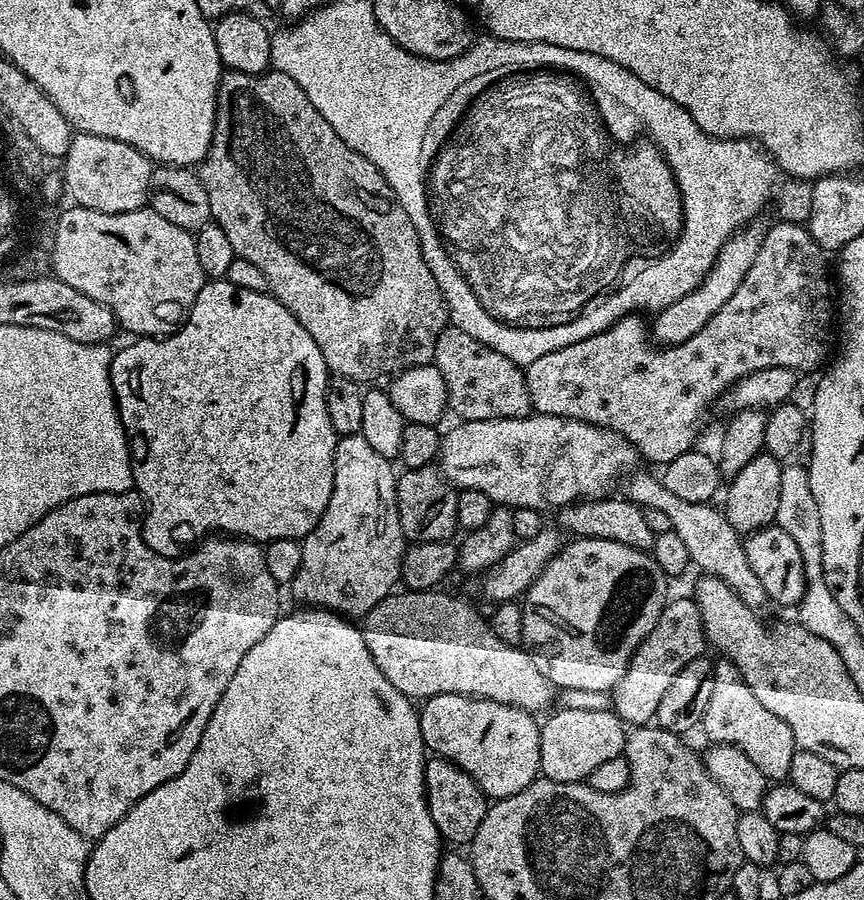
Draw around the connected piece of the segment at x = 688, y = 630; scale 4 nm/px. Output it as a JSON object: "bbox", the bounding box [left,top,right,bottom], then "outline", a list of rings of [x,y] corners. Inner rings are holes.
{"bbox":[611,599,706,726],"outline":[[[669,599],[662,610],[662,618],[654,622],[654,630],[646,634],[646,638],[630,658],[626,674],[611,690],[611,707],[616,715],[628,726],[647,725],[655,717],[658,702],[662,702],[662,697],[665,696],[670,682],[674,682],[678,670],[682,670],[686,662],[705,655],[705,652],[706,637],[702,626],[702,614],[695,599]]]}

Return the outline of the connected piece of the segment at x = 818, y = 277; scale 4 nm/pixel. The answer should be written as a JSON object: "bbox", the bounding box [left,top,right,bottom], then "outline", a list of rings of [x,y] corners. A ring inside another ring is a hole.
{"bbox":[524,220,834,466],"outline":[[[785,220],[773,223],[764,236],[758,258],[754,258],[754,266],[750,266],[742,286],[734,290],[734,298],[694,338],[681,344],[654,346],[649,325],[633,314],[622,317],[614,326],[602,330],[602,334],[534,358],[524,368],[533,413],[609,428],[631,442],[650,463],[663,466],[674,462],[678,454],[693,451],[696,427],[703,422],[720,391],[731,389],[743,376],[758,370],[794,368],[797,373],[808,374],[823,362],[828,352],[828,335],[834,332],[834,280],[828,277],[827,259],[805,225]]]}

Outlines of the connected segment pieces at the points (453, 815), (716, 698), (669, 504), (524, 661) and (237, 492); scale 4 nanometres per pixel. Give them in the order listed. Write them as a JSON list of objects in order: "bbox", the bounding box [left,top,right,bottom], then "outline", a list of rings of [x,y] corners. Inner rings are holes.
[{"bbox":[424,755,489,845],"outline":[[[433,755],[424,765],[424,793],[428,799],[430,818],[434,818],[434,826],[449,845],[471,845],[474,834],[478,834],[478,826],[482,826],[482,818],[486,818],[489,797],[476,785],[474,778],[466,774],[456,764]]]},{"bbox":[702,658,798,781],"outline":[[[727,658],[717,659],[713,663],[712,669],[714,670],[714,687],[710,693],[710,702],[706,706],[702,732],[709,736],[709,741],[729,744],[742,750],[742,754],[746,754],[746,758],[750,758],[750,762],[754,762],[754,766],[758,766],[758,770],[762,770],[762,774],[768,781],[787,781],[790,774],[790,762],[798,750],[794,742],[794,734],[790,734],[790,726],[786,726],[786,722],[782,722],[782,718],[770,714],[770,710],[766,710],[766,706],[762,706],[762,702],[758,702],[754,690],[750,690],[750,686],[746,684],[742,674],[733,666],[731,660]]]},{"bbox":[625,471,767,609],"outline":[[[633,471],[625,481],[627,499],[642,508],[654,508],[664,511],[670,516],[672,531],[678,534],[678,538],[686,545],[692,558],[692,564],[699,567],[705,575],[718,577],[726,582],[744,602],[754,609],[761,609],[762,604],[767,603],[767,595],[762,587],[762,582],[758,576],[750,570],[750,564],[745,556],[745,548],[741,535],[730,526],[730,522],[718,509],[711,503],[690,503],[676,497],[675,494],[667,490],[663,479],[660,479],[648,472]]]},{"bbox":[362,590,554,714],"outline":[[[400,590],[387,596],[371,608],[362,620],[362,631],[370,656],[382,674],[403,696],[413,702],[423,702],[438,694],[478,696],[494,702],[512,704],[524,712],[540,714],[552,700],[554,685],[538,670],[532,656],[520,646],[502,642],[494,634],[492,624],[484,621],[470,605],[456,596],[447,596],[442,590]]]},{"bbox":[112,278,337,556],"outline":[[[227,278],[209,279],[198,290],[194,306],[188,317],[175,332],[159,338],[136,338],[133,344],[117,351],[112,358],[112,389],[120,411],[120,421],[128,435],[128,452],[132,455],[132,482],[140,493],[146,511],[142,516],[142,531],[146,546],[163,556],[183,556],[193,546],[199,545],[209,534],[227,534],[267,542],[278,538],[300,540],[314,530],[330,502],[334,490],[334,458],[337,434],[330,426],[330,414],[326,414],[326,390],[330,373],[322,358],[322,350],[314,346],[314,338],[302,330],[302,322],[282,306],[282,302],[268,292],[242,290]]]}]

